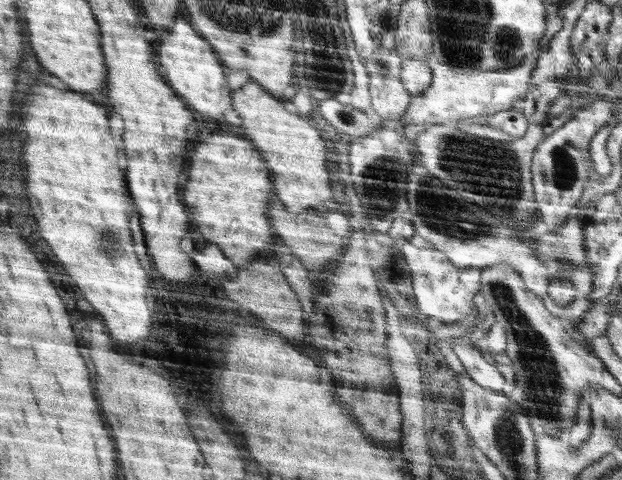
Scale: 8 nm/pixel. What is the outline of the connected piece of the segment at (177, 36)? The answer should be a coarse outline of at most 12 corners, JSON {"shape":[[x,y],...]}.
{"shape":[[184,18],[160,60],[172,86],[220,120],[232,88],[208,40]]}

